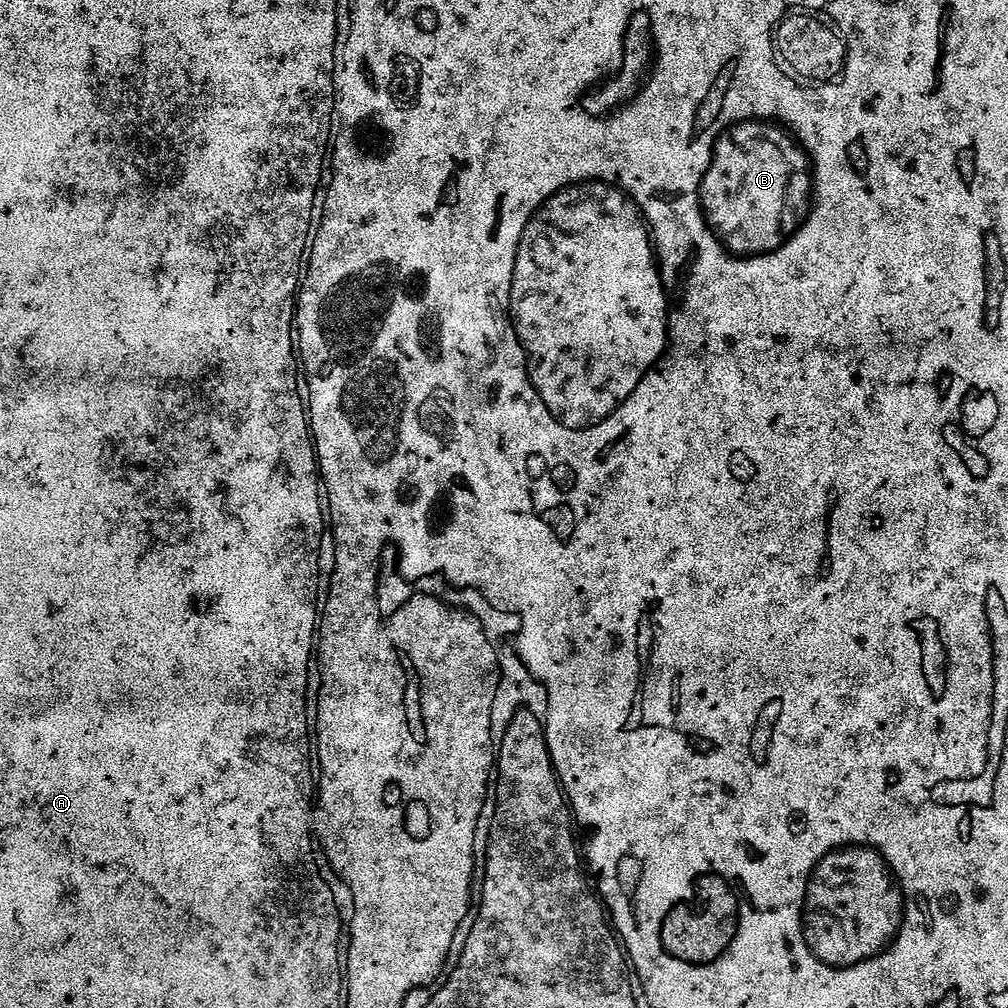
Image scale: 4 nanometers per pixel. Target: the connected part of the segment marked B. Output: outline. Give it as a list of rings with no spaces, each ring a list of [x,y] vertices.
[[[751,120],[729,128],[718,138],[712,166],[721,169],[726,177],[726,199],[732,204],[808,204],[812,201],[812,161],[795,136],[778,124]]]

